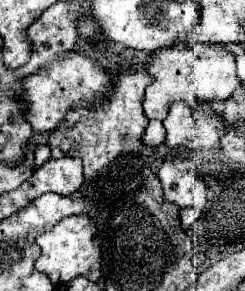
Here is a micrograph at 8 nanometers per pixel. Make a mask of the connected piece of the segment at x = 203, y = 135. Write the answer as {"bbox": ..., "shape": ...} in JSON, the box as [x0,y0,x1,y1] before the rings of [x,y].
{"bbox":[163,102,227,148],"shape":[[[175,102],[165,118],[163,126],[167,126],[167,146],[187,146],[187,148],[203,148],[213,146],[225,136],[227,122],[221,120],[221,114],[209,110],[211,102],[199,102],[199,106],[191,108],[189,104]]]}

